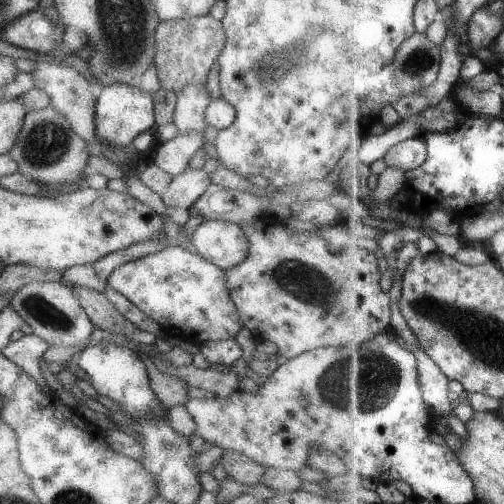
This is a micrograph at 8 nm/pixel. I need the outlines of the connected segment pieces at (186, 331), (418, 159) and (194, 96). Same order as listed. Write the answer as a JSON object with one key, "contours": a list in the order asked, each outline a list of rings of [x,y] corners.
{"contours":[[[[178,243],[150,256],[116,268],[107,284],[126,297],[170,337],[202,345],[236,338],[243,327],[240,314],[230,299],[226,272]]],[[[421,135],[396,146],[396,148],[388,154],[383,165],[402,168],[402,170],[410,173],[425,166],[428,158],[430,158],[429,143],[425,135]]],[[[186,84],[184,90],[175,93],[177,106],[174,112],[173,124],[176,124],[176,128],[180,130],[180,135],[192,134],[192,132],[202,134],[209,126],[204,112],[212,102],[206,84],[204,86]]]]}

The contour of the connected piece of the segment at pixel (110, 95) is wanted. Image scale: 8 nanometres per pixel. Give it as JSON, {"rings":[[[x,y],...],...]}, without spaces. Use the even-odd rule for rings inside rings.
{"rings":[[[112,84],[104,86],[95,102],[96,138],[99,143],[108,142],[114,148],[132,146],[134,138],[149,129],[155,129],[154,100],[138,85]]]}

